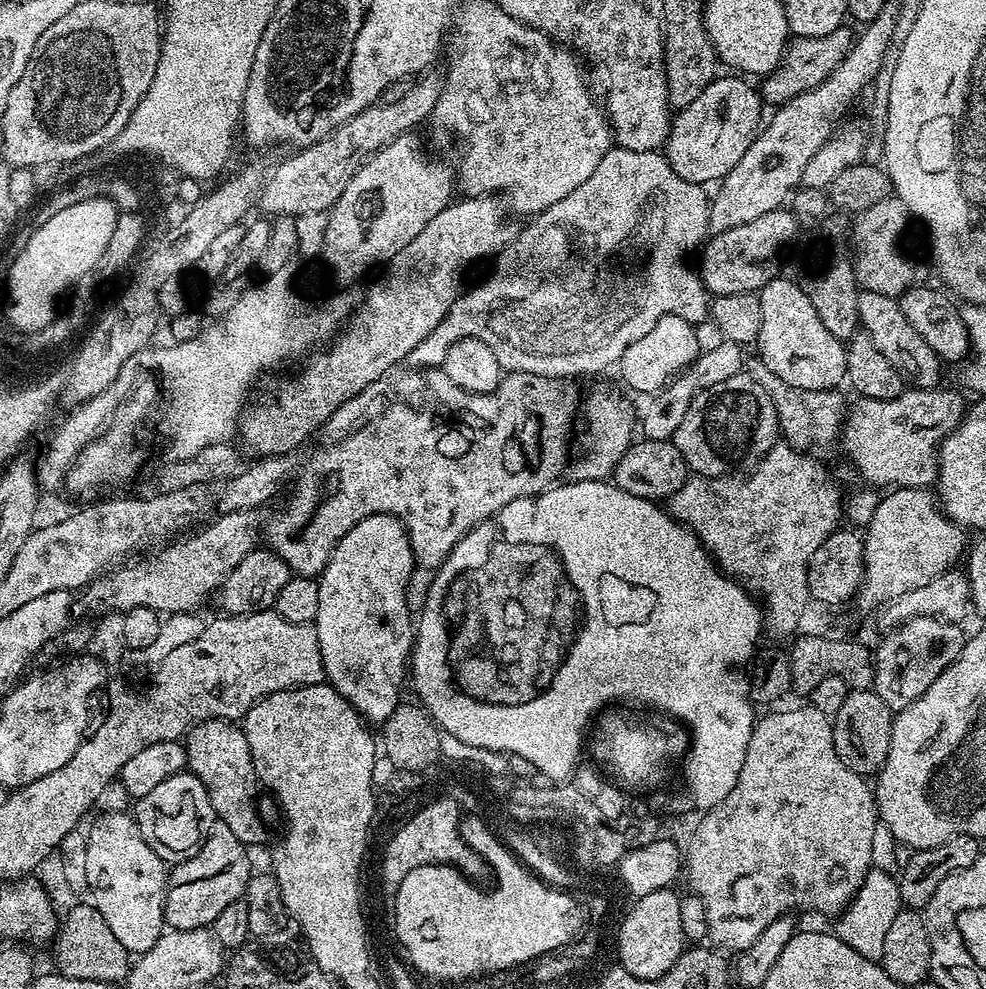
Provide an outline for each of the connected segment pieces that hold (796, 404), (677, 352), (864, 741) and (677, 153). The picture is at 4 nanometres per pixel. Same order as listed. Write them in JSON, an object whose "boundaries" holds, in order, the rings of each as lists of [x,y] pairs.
{"boundaries":[[[[752,356],[746,362],[746,375],[766,390],[770,400],[774,402],[775,412],[779,416],[780,431],[783,439],[797,450],[812,450],[814,446],[824,446],[839,437],[846,415],[840,392],[828,389],[826,391],[802,390],[801,387],[790,386],[782,382],[776,374],[759,357]]],[[[677,316],[658,318],[658,322],[654,322],[654,330],[643,335],[622,354],[618,363],[621,378],[636,392],[659,392],[668,385],[673,376],[683,372],[700,355],[702,344],[696,341],[696,332],[693,325]]],[[[872,688],[849,691],[846,702],[842,702],[841,708],[831,717],[834,750],[847,768],[865,778],[879,773],[886,762],[886,754],[890,752],[893,715],[893,708],[886,706],[886,702],[882,702]]],[[[736,74],[728,75],[732,76],[721,75],[713,80],[695,102],[690,102],[690,106],[675,113],[666,155],[674,174],[686,182],[708,186],[711,180],[723,180],[726,174],[730,174],[730,170],[734,170],[734,166],[738,166],[742,154],[746,154],[762,127],[762,97],[759,91],[755,87],[751,88],[747,79]]]]}

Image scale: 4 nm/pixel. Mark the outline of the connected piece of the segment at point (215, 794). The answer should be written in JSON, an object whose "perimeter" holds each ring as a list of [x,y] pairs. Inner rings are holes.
{"perimeter":[[[201,720],[187,733],[184,749],[188,755],[187,771],[197,776],[202,786],[206,786],[216,820],[230,826],[234,838],[246,846],[258,843],[264,832],[260,816],[256,813],[258,781],[250,754],[250,742],[246,742],[243,727],[227,720]]]}

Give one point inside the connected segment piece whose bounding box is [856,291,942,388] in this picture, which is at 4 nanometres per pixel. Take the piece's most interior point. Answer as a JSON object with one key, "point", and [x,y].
{"point":[881,318]}

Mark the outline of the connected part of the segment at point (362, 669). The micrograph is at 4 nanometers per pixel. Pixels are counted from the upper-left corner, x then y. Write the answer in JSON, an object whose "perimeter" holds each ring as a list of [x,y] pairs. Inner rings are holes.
{"perimeter":[[[371,516],[370,518],[362,518],[362,522],[358,522],[358,526],[354,526],[354,530],[347,532],[336,543],[332,557],[329,558],[324,571],[318,577],[318,614],[314,623],[318,634],[318,646],[322,650],[322,662],[324,663],[327,683],[336,688],[338,694],[342,694],[342,698],[346,698],[346,702],[350,702],[350,706],[354,706],[356,713],[364,717],[365,721],[372,726],[375,724],[376,726],[384,725],[386,718],[390,718],[390,714],[394,714],[396,707],[402,703],[400,687],[406,684],[406,673],[410,668],[410,657],[414,643],[414,616],[406,606],[406,586],[410,582],[410,574],[415,567],[417,567],[416,557],[412,555],[408,535],[400,521],[393,516]]]}

